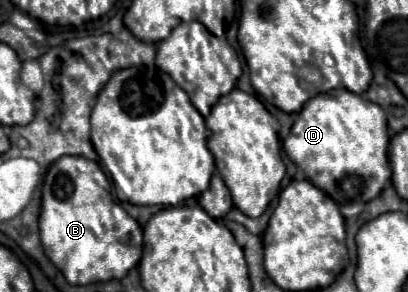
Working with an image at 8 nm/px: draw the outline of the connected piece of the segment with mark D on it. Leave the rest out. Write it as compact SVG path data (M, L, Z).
M345 88L311 98L283 142L285 154L305 170L307 180L337 204L367 204L381 194L391 180L387 146L389 132L383 108Z

